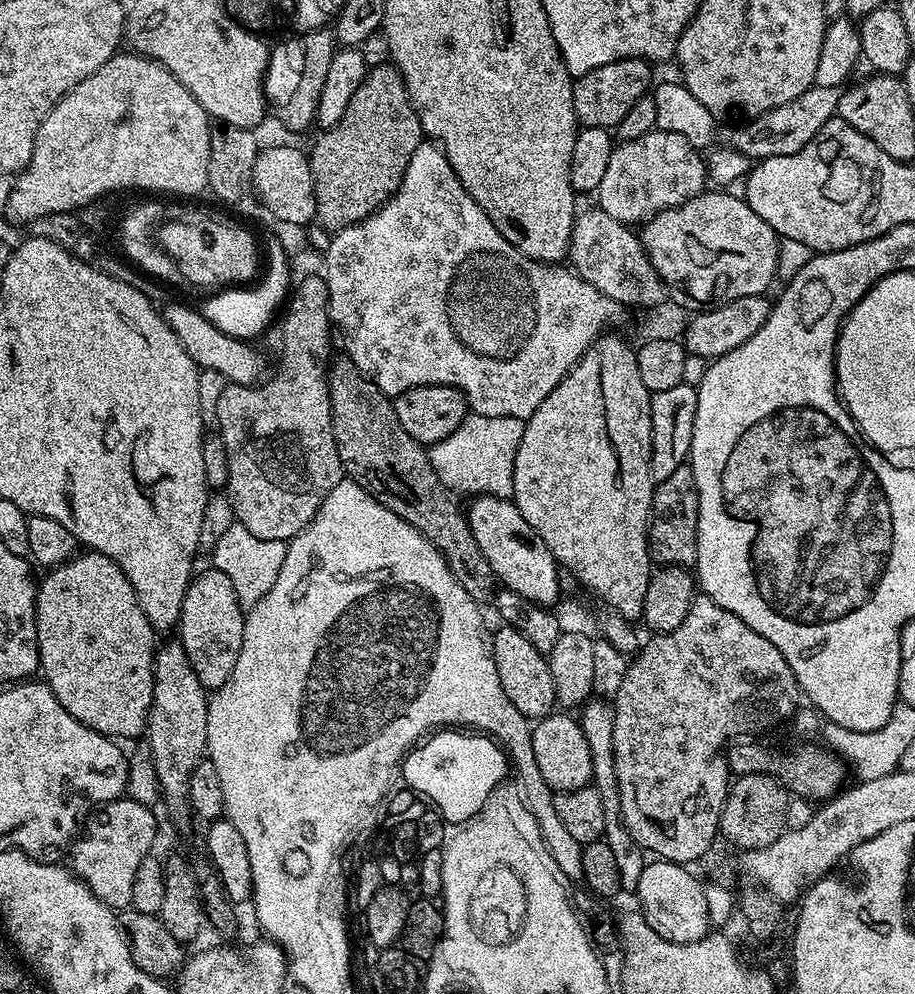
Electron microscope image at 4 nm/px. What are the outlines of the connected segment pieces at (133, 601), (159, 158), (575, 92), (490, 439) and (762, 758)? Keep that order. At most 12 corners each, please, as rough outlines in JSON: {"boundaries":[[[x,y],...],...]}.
{"boundaries":[[[109,556],[36,589],[43,683],[90,730],[143,737],[158,633]],[[117,51],[42,118],[7,218],[208,188],[213,125]],[[615,60],[575,77],[585,128],[614,130],[654,84],[646,60]],[[465,416],[431,445],[449,489],[511,497],[518,418]],[[732,742],[729,773],[775,776],[792,796],[827,802],[845,787],[836,752],[767,752]]]}

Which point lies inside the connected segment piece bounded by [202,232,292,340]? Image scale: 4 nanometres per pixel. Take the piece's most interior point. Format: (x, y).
(243, 312)

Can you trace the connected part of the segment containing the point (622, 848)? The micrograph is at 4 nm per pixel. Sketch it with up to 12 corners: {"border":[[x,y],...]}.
{"border":[[592,698],[579,709],[592,779],[606,814],[603,839],[621,889],[635,893],[646,863],[620,816],[614,714]]}

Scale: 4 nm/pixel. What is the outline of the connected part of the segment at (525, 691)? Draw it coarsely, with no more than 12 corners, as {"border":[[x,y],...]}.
{"border":[[507,626],[492,632],[498,682],[532,722],[557,702],[547,655]]}

